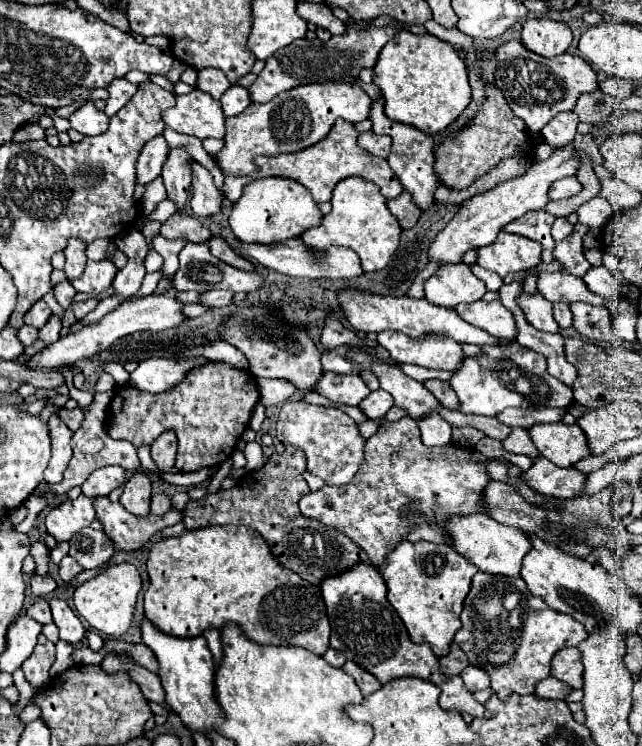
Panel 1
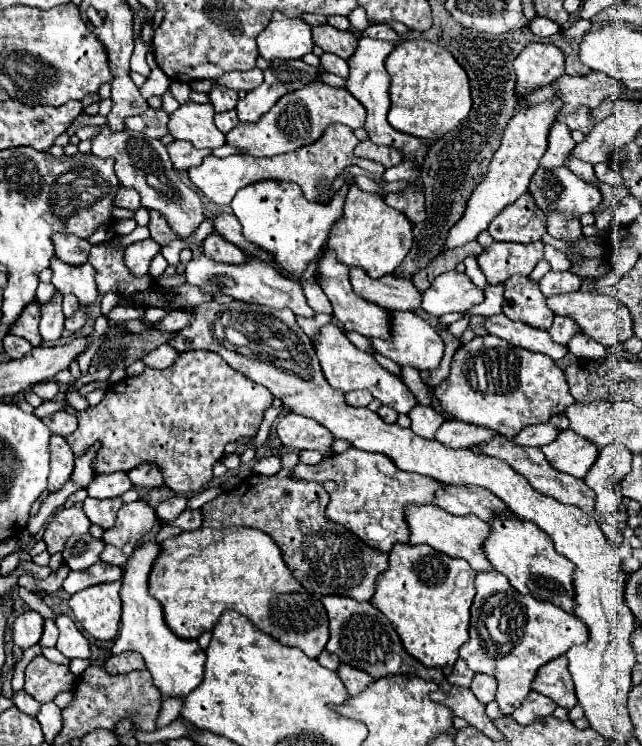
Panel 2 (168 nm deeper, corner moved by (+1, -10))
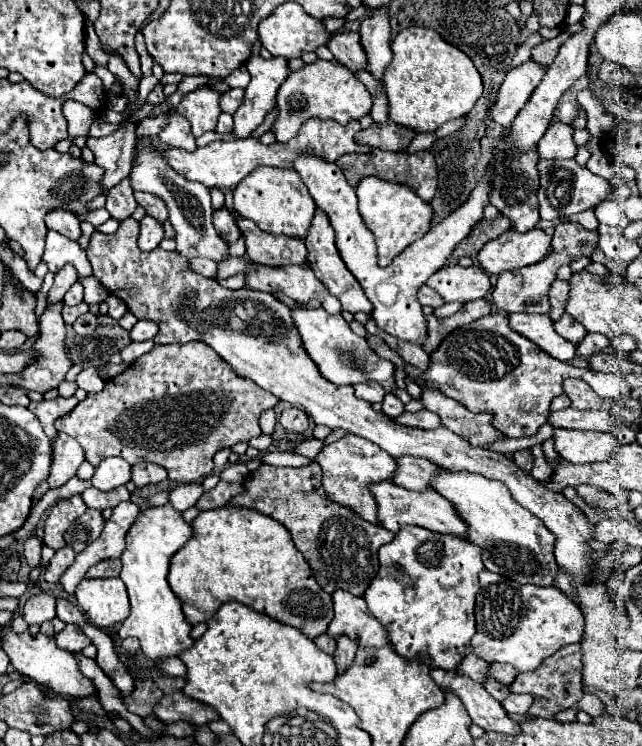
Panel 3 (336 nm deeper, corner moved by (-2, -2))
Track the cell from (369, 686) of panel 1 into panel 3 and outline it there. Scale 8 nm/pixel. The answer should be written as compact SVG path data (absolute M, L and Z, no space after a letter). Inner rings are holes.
M337 636L337 648L333 652L333 660L337 664L339 672L345 672L351 664L353 664L353 656L357 652L357 644L353 644L353 640L349 640L347 636Z

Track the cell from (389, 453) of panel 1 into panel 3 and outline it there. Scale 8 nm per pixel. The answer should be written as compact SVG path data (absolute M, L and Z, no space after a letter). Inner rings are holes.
M347 434L345 438L333 444L325 444L321 452L315 456L315 462L323 470L323 488L327 496L333 502L353 510L357 516L363 516L367 522L377 524L377 504L369 494L369 484L393 478L393 472L395 472L393 458L385 450L377 448L373 442L367 442L361 436Z

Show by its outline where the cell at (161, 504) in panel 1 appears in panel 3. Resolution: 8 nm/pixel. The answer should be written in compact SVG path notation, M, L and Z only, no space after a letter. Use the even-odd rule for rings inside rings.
M181 484L181 486L177 486L177 488L171 490L169 502L175 506L175 510L183 512L183 510L195 506L203 492L205 492L205 490L203 490L201 484Z

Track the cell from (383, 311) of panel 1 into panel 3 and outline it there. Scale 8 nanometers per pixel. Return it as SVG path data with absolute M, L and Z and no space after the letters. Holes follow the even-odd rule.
M315 212L313 220L311 220L311 226L309 226L309 232L305 234L305 246L307 246L307 252L309 252L309 264L311 264L311 270L315 272L315 276L327 286L329 294L337 296L343 304L343 310L347 312L365 312L369 314L373 308L371 308L371 302L367 300L361 284L357 282L357 278L347 270L345 262L341 260L339 256L339 250L335 248L335 232L333 232L333 226L329 224L329 218L325 216L325 212Z

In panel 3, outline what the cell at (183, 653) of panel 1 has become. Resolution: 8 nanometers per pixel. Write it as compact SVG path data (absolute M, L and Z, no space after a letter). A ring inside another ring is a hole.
M171 504L145 508L139 512L137 520L129 528L125 536L125 552L121 554L121 574L119 578L125 582L131 602L131 614L119 628L121 638L139 638L141 650L153 662L165 656L177 656L179 652L193 646L193 638L189 636L191 624L185 620L181 612L181 602L173 594L167 584L169 560L171 556L183 548L183 544L193 536L193 526L183 520L183 514L175 512Z

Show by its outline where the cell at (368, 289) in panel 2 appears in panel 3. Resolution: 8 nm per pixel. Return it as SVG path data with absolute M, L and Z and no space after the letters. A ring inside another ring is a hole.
M423 286L419 290L419 302L423 306L431 306L431 308L439 308L445 304L445 300L441 300L441 296L437 296L437 292L433 292L429 286Z

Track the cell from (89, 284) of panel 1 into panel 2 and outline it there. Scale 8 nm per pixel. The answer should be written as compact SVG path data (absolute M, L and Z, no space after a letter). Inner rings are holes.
M54 258L50 268L54 272L52 284L62 294L74 294L82 306L88 306L98 298L100 292L98 292L98 284L94 280L94 266L92 264L70 266L70 264L64 264L58 258Z

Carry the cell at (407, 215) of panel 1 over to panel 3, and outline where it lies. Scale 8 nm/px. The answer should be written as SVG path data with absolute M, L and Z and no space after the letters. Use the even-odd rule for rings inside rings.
M371 150L367 154L345 154L341 158L337 158L337 166L343 170L347 182L355 188L359 184L361 178L365 176L377 176L381 180L387 180L387 182L399 182L399 184L407 184L409 188L413 188L413 192L417 196L421 196L423 200L431 200L435 190L437 190L437 182L439 182L439 176L437 176L437 164L435 164L435 158L429 150L421 150L421 152L415 152L415 154L409 154L409 152L387 152L385 150Z

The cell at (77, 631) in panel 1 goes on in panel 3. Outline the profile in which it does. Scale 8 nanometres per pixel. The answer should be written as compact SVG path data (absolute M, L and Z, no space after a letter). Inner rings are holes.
M67 624L65 630L55 636L55 640L59 648L65 648L69 652L81 652L85 646L91 644L91 640L73 624Z

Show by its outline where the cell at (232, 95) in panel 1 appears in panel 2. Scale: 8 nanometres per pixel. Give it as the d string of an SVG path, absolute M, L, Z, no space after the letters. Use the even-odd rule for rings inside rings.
M226 110L226 112L220 112L216 114L216 126L220 132L228 132L232 130L234 126L238 124L238 116L236 116L236 110Z

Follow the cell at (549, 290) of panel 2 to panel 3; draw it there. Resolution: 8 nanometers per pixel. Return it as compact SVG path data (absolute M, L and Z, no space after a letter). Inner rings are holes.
M555 280L551 290L549 290L549 304L551 304L551 310L549 310L549 318L555 322L561 318L561 314L565 312L565 304L567 304L567 298L569 298L569 282L563 282L563 280Z

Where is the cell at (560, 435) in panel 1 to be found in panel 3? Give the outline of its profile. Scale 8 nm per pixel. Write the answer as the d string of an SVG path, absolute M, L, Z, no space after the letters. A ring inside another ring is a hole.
M555 430L555 450L573 464L603 462L617 450L617 440L609 432Z

